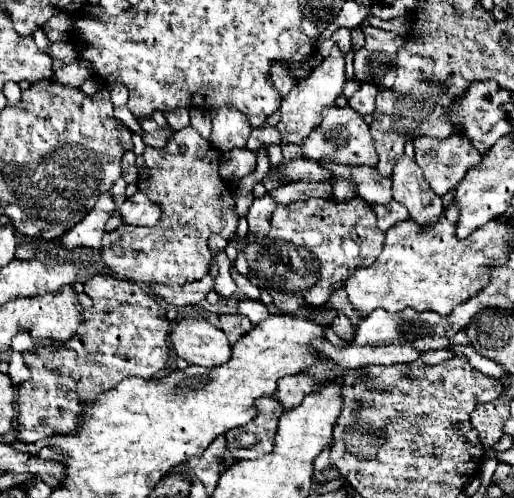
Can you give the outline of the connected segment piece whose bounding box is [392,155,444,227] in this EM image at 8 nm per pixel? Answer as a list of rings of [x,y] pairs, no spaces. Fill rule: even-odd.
[[[406,155],[400,157],[394,165],[392,191],[394,201],[402,203],[418,225],[432,227],[442,217],[442,199],[428,187],[420,167]]]

